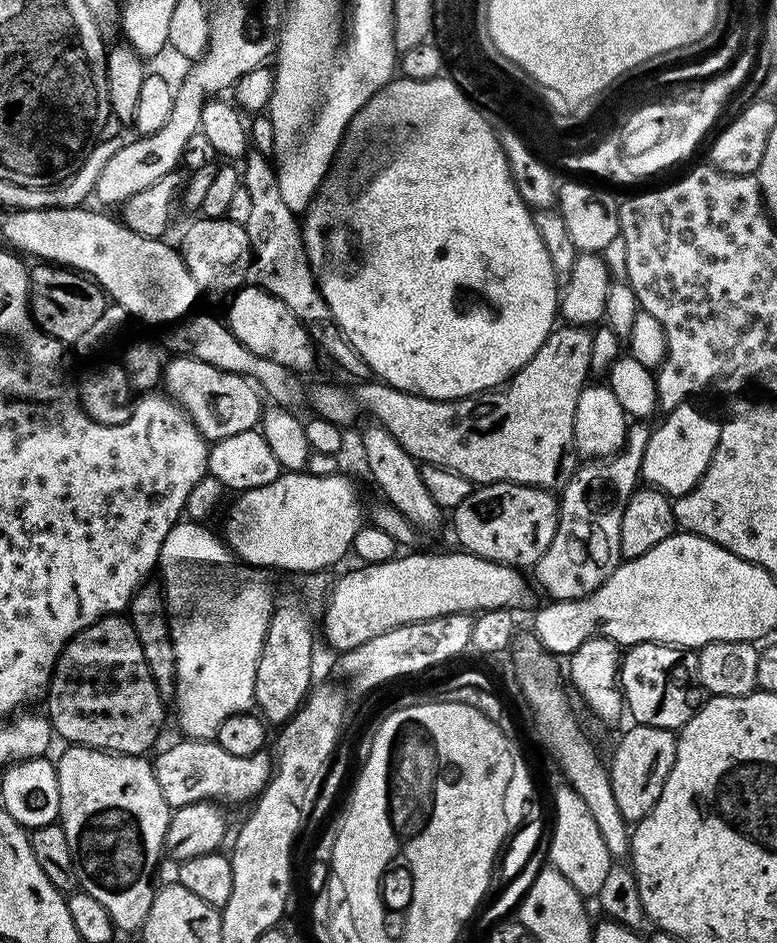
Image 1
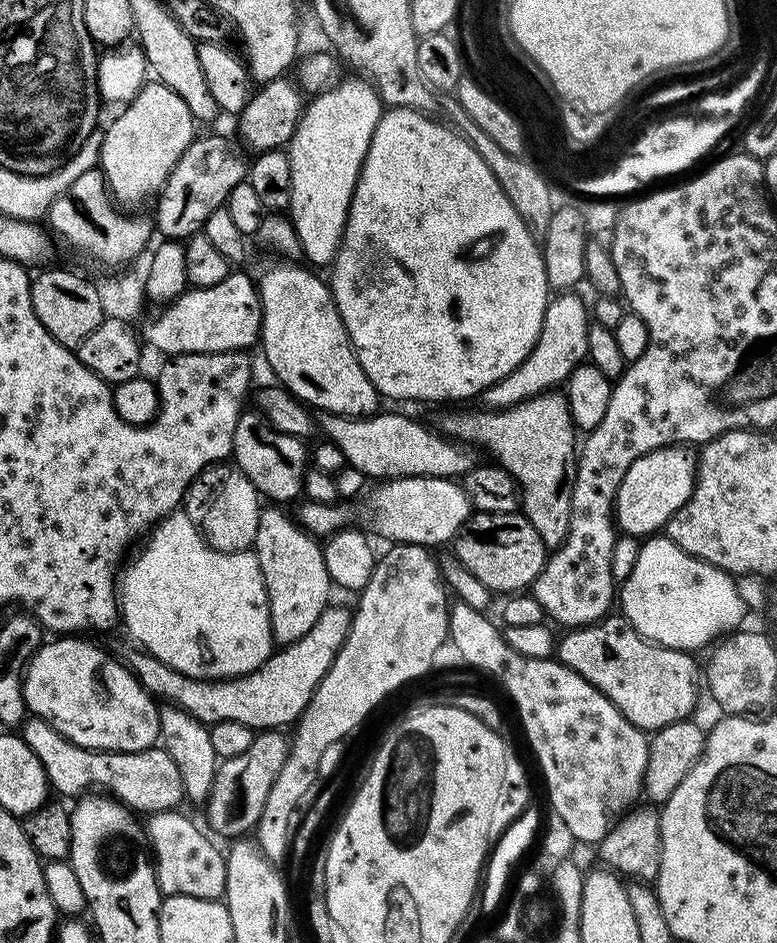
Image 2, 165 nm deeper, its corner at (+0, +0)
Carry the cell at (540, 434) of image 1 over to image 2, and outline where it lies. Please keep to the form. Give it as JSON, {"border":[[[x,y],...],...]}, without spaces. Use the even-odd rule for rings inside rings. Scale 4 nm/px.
{"border":[[[549,390],[539,396],[530,396],[521,404],[505,407],[505,412],[452,416],[448,420],[447,432],[449,437],[465,445],[477,444],[485,448],[508,471],[507,475],[518,485],[523,515],[538,530],[548,550],[559,548],[570,530],[572,484],[576,481],[578,463],[578,429],[572,423],[567,399],[558,393]]]}

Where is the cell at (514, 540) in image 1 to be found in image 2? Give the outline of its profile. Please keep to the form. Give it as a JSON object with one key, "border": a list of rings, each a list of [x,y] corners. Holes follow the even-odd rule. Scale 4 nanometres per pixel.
{"border":[[[519,511],[507,512],[506,514],[490,514],[479,512],[469,515],[464,527],[456,534],[454,541],[455,559],[463,564],[466,571],[478,582],[491,588],[493,593],[516,594],[527,589],[538,578],[540,571],[544,568],[546,549],[538,530],[528,521],[527,516]]]}

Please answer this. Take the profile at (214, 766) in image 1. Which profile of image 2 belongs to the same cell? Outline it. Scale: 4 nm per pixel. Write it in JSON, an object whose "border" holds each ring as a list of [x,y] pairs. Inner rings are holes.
{"border":[[[39,718],[25,719],[22,724],[22,735],[30,750],[34,750],[38,762],[42,762],[49,785],[55,791],[57,788],[64,796],[79,797],[85,790],[91,789],[88,788],[91,784],[97,784],[100,787],[97,789],[111,794],[137,814],[166,812],[175,809],[178,805],[176,803],[185,799],[184,783],[178,774],[178,766],[174,766],[174,758],[170,758],[170,754],[164,751],[163,747],[153,746],[141,752],[98,752],[71,744],[61,732],[55,732],[46,721]]]}

